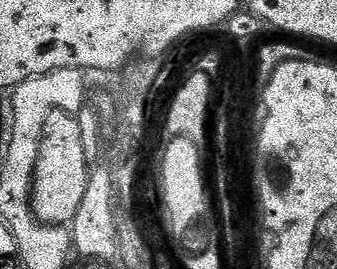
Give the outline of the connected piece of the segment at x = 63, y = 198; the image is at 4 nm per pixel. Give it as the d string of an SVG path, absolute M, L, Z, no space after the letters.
M53 112L44 126L42 140L42 156L38 160L38 175L34 178L34 212L44 224L69 225L76 218L76 210L80 210L80 202L84 202L84 194L90 185L92 169L88 166L88 158L84 154L80 122L72 112Z

